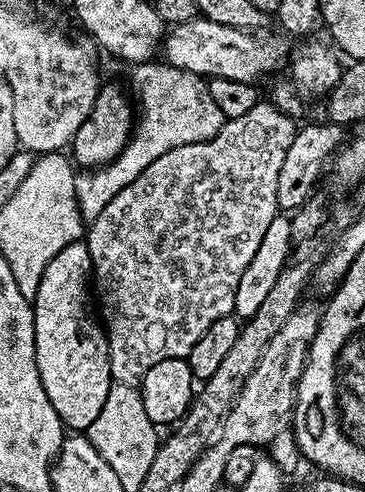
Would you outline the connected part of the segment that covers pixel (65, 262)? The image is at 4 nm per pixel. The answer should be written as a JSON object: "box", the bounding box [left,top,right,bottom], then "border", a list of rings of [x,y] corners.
{"box":[33,240,112,431],"border":[[[86,240],[69,243],[69,247],[65,247],[65,251],[57,251],[57,255],[53,255],[53,263],[45,267],[45,275],[41,275],[41,287],[37,287],[37,295],[33,302],[37,371],[41,375],[45,395],[49,395],[49,403],[53,403],[53,411],[57,411],[64,426],[71,431],[86,431],[90,427],[97,415],[101,414],[112,384],[107,335],[96,314],[95,317],[91,314],[93,293],[89,282],[92,277],[91,256]]]}

